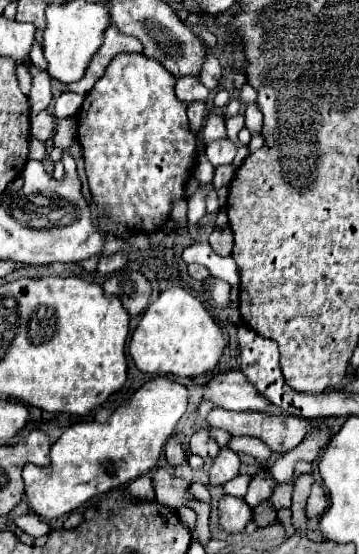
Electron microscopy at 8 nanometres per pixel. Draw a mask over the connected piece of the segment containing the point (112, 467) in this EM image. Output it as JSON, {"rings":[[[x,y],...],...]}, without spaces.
{"rings":[[[155,377],[147,381],[145,385],[141,385],[125,405],[117,407],[105,423],[89,421],[89,423],[71,425],[51,447],[51,465],[39,467],[39,465],[27,463],[23,467],[25,497],[29,501],[29,507],[39,517],[53,521],[53,519],[69,515],[73,509],[77,509],[91,497],[109,493],[113,489],[123,489],[131,481],[143,475],[151,475],[157,469],[163,445],[173,435],[173,429],[177,421],[183,417],[185,409],[187,409],[187,389],[181,383],[171,381],[169,377]]]}

